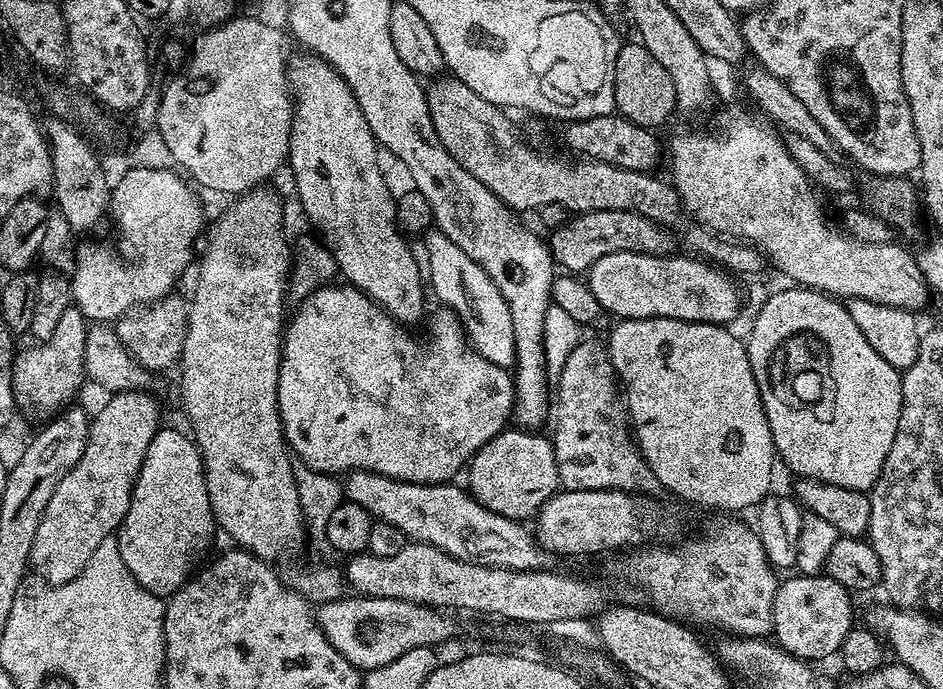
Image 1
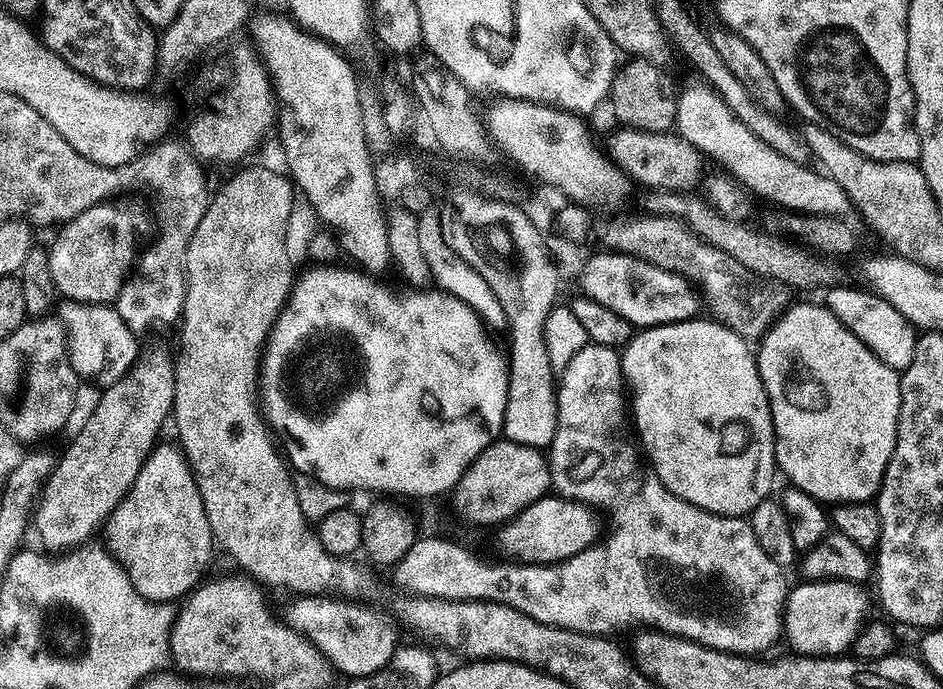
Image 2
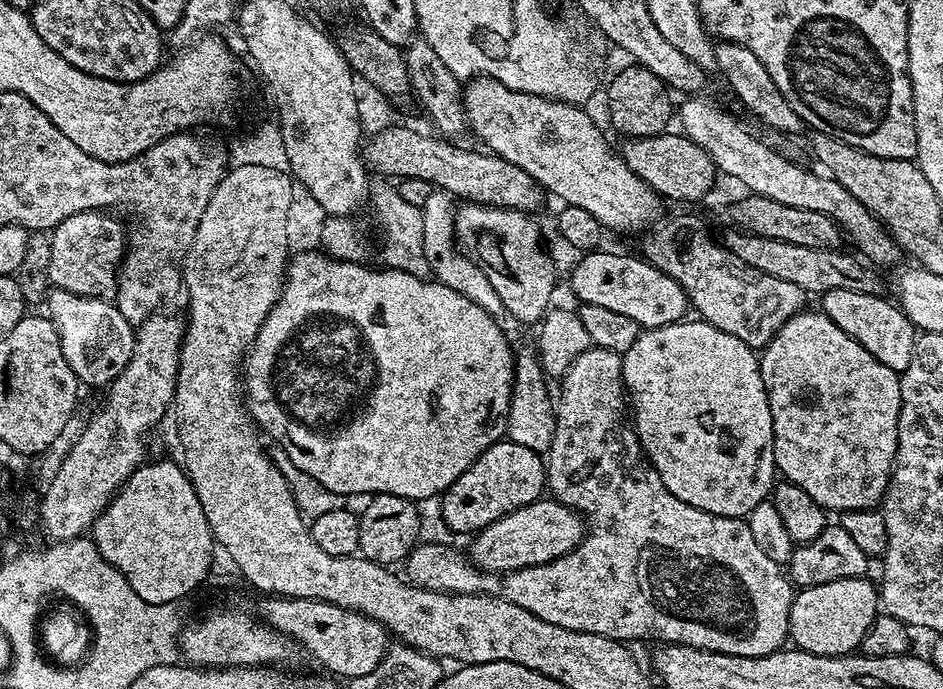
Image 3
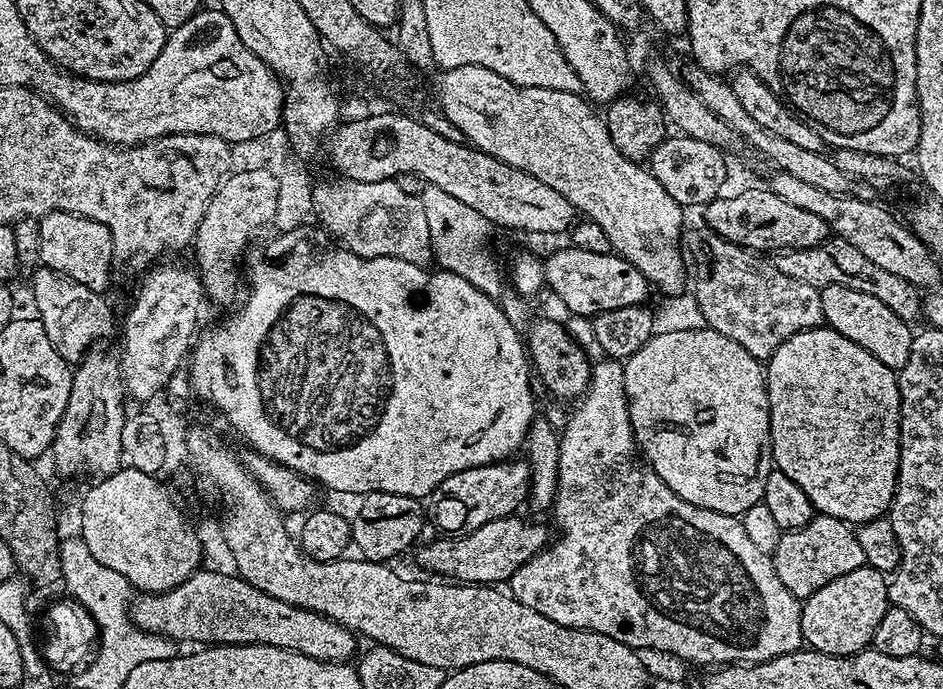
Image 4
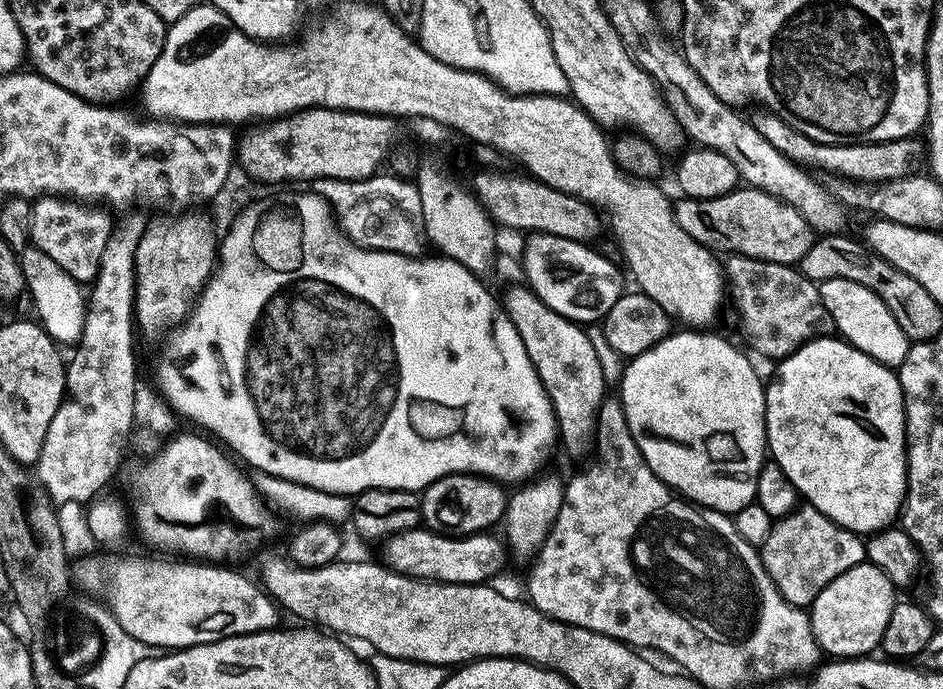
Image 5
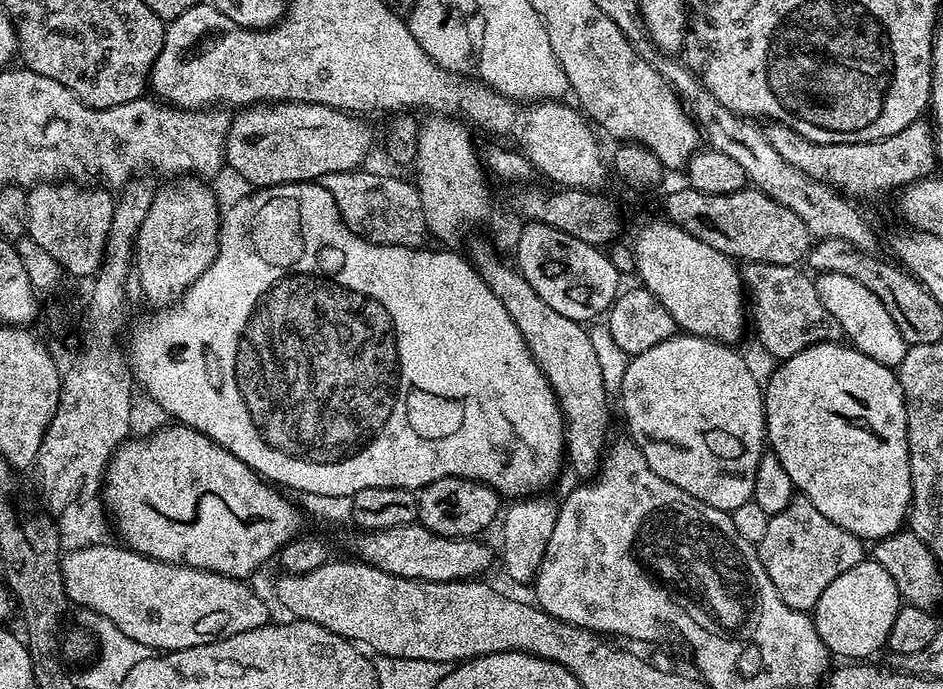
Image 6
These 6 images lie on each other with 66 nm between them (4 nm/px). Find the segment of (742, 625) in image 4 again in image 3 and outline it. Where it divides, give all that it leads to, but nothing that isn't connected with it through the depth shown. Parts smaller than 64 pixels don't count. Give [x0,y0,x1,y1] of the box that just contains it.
[407,346,794,656]

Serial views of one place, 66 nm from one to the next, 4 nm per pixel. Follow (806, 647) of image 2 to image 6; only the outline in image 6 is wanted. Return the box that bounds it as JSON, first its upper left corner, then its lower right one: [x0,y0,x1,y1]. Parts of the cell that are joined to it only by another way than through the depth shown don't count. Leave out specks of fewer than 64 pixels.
[814,558,901,662]

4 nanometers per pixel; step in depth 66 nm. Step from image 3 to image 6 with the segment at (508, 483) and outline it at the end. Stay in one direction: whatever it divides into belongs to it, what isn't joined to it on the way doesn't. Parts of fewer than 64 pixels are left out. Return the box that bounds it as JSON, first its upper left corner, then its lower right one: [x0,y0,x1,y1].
[418,476,502,540]

